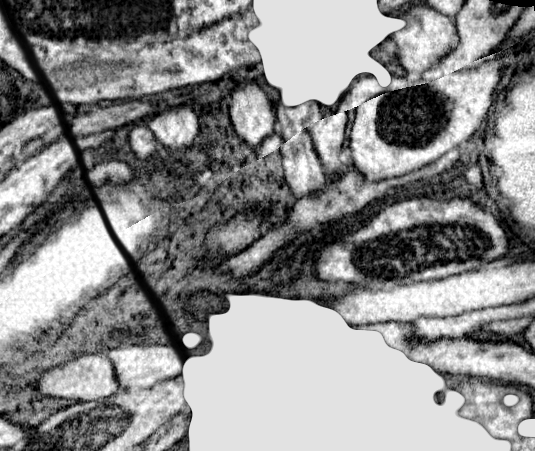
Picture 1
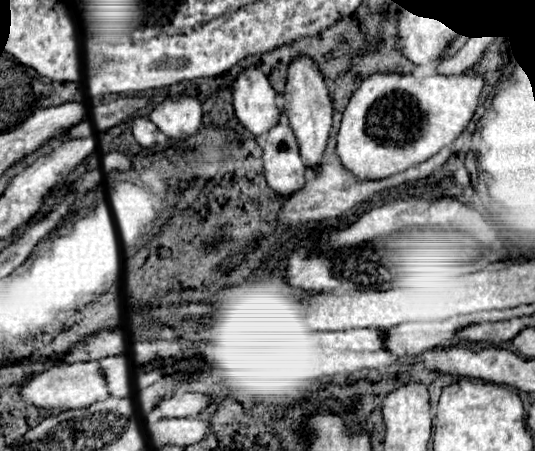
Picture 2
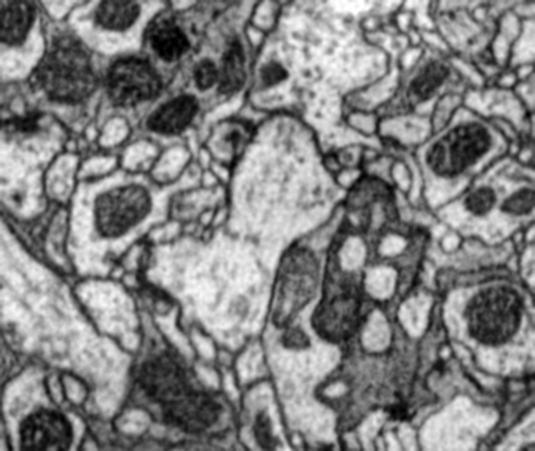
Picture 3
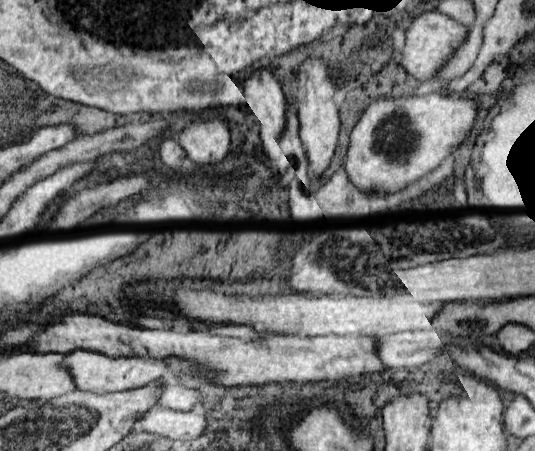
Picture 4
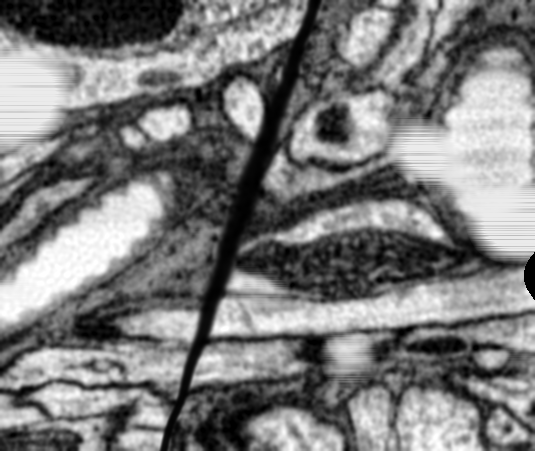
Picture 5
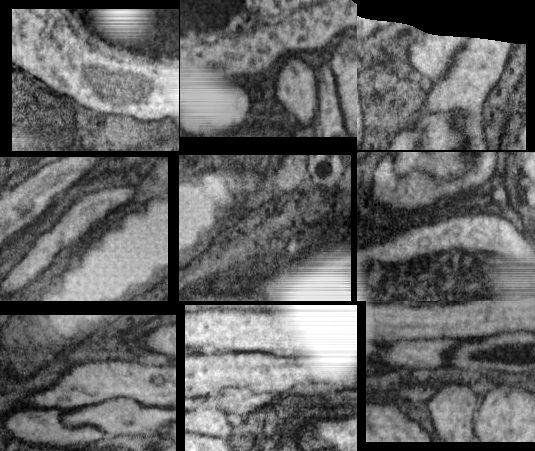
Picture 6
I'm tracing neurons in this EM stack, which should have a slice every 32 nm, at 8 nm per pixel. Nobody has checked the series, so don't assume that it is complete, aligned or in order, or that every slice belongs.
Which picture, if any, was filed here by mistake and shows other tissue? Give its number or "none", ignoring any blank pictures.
3

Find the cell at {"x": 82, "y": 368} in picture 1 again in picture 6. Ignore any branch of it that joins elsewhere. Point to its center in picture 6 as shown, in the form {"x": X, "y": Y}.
{"x": 35, "y": 427}

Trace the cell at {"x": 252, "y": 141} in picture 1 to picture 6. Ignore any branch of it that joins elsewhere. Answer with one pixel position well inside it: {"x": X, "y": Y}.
{"x": 296, "y": 87}

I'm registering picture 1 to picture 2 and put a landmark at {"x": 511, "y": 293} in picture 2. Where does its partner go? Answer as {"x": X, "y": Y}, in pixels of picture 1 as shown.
{"x": 523, "y": 288}

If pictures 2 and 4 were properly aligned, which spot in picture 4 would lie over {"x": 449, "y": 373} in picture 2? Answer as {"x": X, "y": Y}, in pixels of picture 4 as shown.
{"x": 449, "y": 390}

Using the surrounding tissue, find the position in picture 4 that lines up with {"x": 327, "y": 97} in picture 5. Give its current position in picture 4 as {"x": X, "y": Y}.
{"x": 386, "y": 107}

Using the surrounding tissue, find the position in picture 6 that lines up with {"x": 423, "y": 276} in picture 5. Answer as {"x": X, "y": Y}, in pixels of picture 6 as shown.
{"x": 505, "y": 294}

